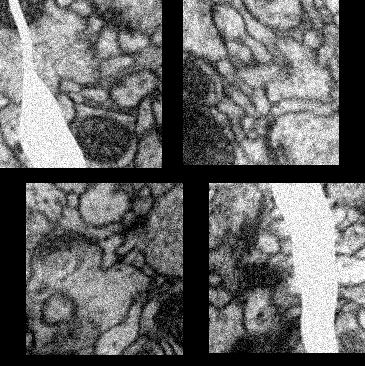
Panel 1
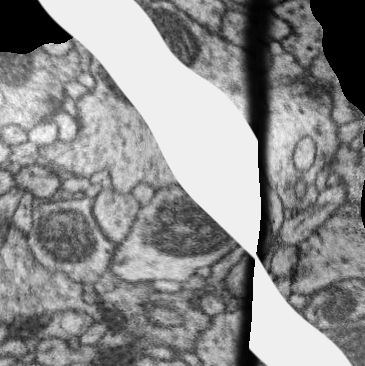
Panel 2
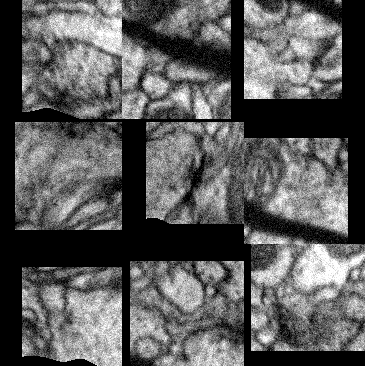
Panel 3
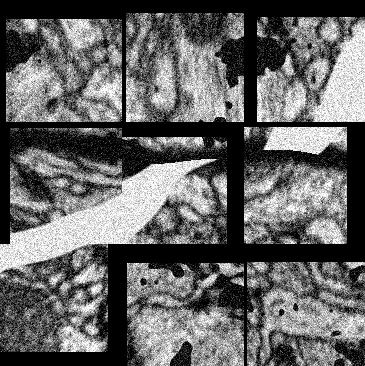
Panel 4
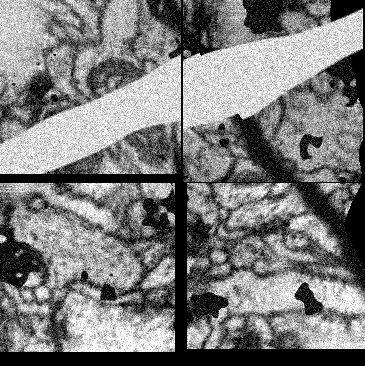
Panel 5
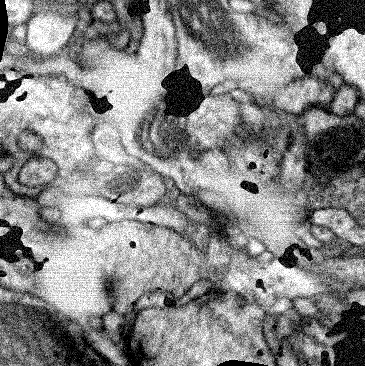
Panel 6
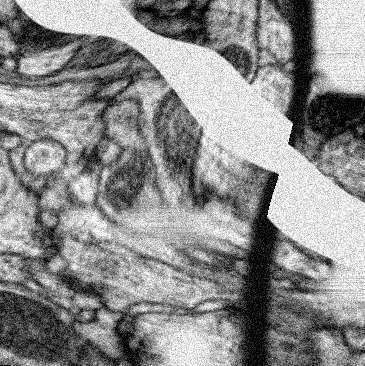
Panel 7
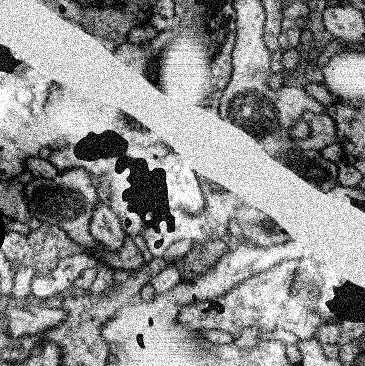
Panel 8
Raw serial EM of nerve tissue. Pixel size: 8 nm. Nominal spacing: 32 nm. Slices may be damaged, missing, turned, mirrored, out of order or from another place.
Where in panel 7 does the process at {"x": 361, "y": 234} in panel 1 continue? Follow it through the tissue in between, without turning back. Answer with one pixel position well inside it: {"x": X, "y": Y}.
{"x": 284, "y": 344}

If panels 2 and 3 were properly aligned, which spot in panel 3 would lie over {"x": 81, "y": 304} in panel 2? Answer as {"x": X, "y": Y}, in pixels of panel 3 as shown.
{"x": 260, "y": 303}

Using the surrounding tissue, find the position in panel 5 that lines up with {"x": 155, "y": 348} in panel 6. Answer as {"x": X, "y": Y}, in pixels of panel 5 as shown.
{"x": 78, "y": 331}

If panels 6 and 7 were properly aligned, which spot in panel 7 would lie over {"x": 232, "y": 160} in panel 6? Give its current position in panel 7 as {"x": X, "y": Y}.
{"x": 239, "y": 210}

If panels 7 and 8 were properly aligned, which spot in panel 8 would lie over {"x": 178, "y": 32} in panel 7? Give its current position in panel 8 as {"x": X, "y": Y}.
{"x": 287, "y": 65}

